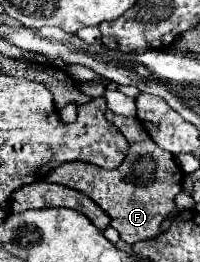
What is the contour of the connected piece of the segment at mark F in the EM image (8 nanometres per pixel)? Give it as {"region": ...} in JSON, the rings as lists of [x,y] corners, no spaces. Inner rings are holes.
{"region":[[[109,109],[105,115],[113,125],[117,125],[117,129],[129,141],[129,154],[124,162],[113,171],[107,171],[97,165],[91,165],[91,163],[63,163],[47,175],[47,181],[77,189],[77,191],[85,193],[89,199],[93,199],[101,209],[105,209],[111,215],[111,227],[115,227],[119,231],[121,241],[131,245],[141,239],[157,237],[163,231],[163,221],[167,217],[171,217],[171,213],[175,211],[175,195],[181,191],[183,171],[179,169],[179,165],[171,153],[163,151],[149,139],[147,131],[141,127],[141,123],[135,117],[119,117]],[[141,155],[153,157],[153,161],[159,165],[159,173],[155,175],[155,181],[145,187],[123,181],[127,171],[131,171],[131,163],[135,163],[137,157],[141,157]]]}

